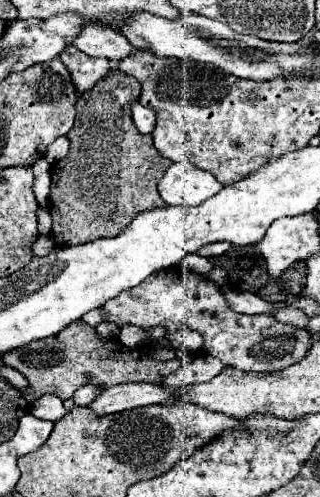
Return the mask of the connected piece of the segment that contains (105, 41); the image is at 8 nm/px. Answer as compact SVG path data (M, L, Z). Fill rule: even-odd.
M87 24L73 46L93 58L107 58L111 62L119 62L119 58L127 58L135 52L135 46L129 46L125 36L97 24Z

